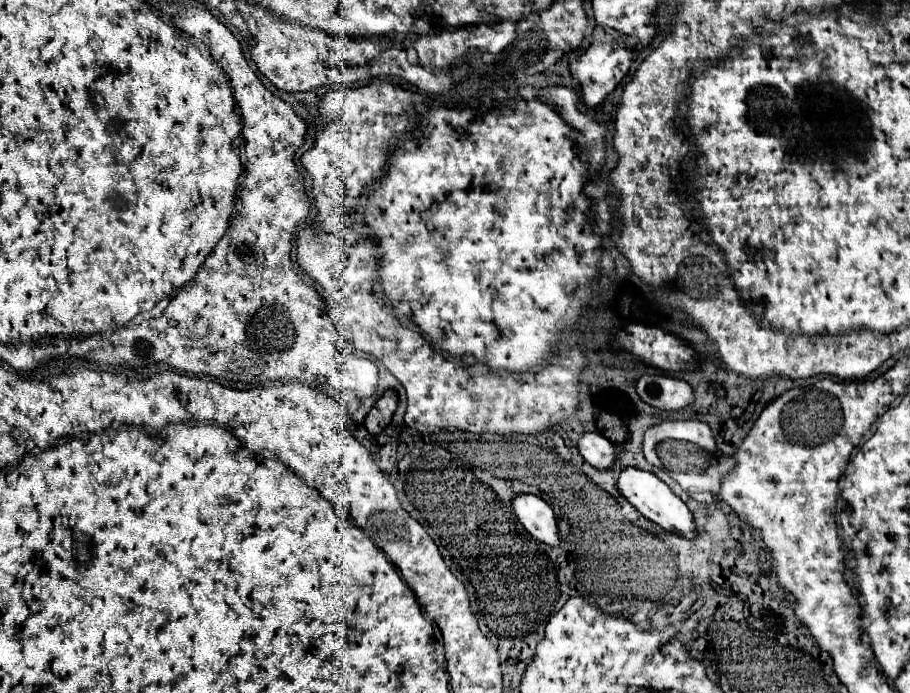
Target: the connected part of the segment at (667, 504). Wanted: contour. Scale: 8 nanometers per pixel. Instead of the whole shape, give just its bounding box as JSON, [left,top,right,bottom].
[618,468,696,538]

